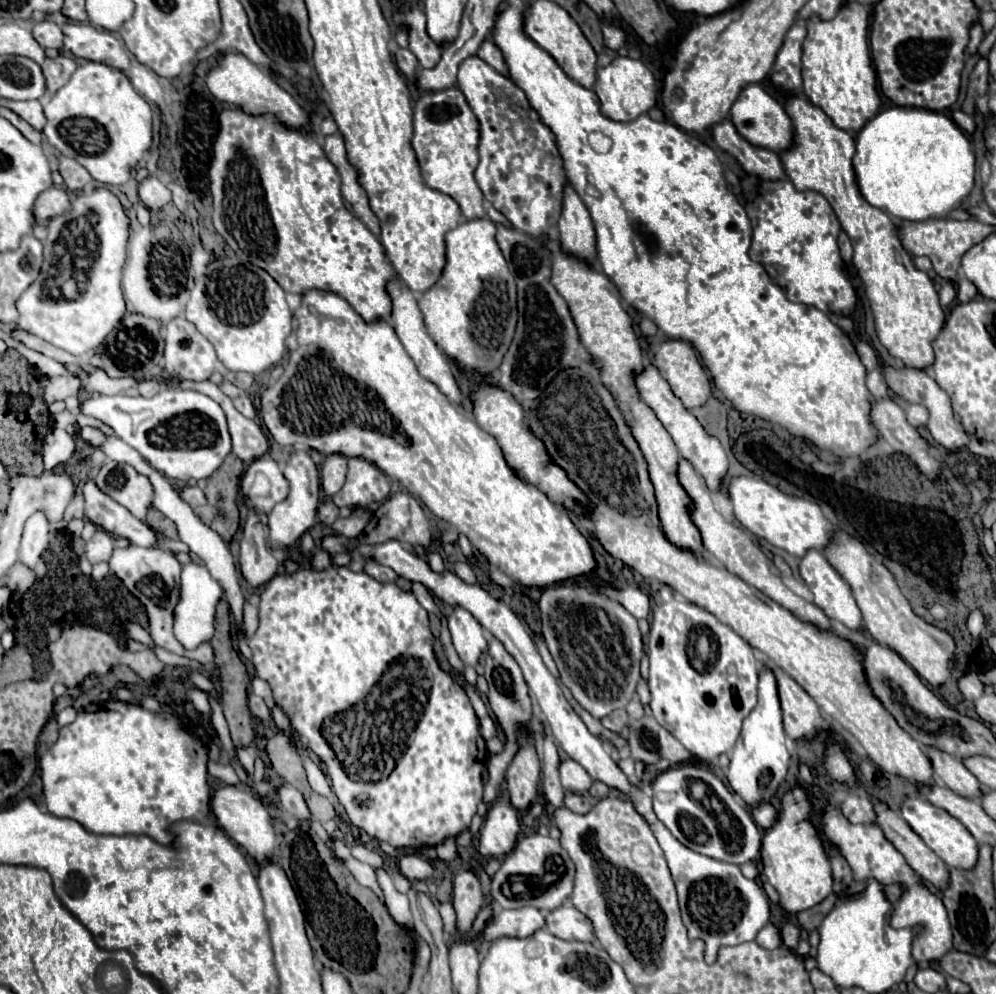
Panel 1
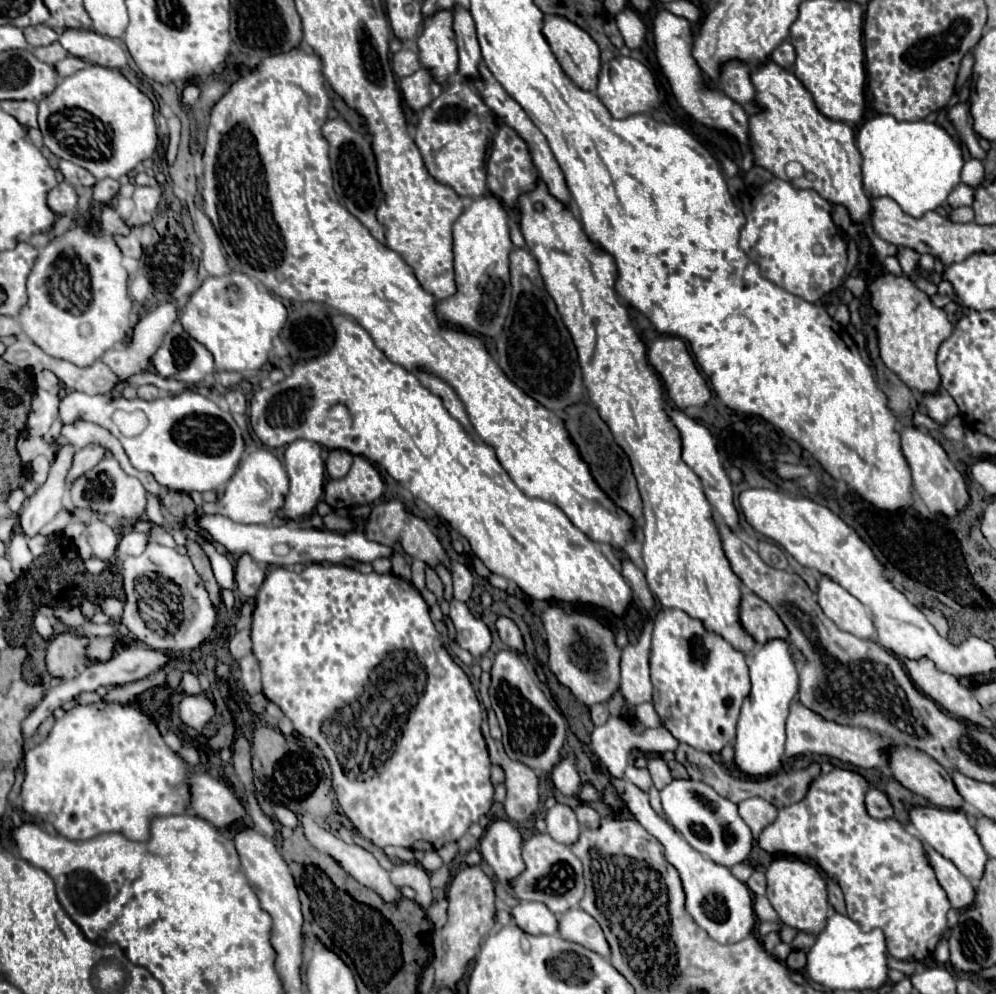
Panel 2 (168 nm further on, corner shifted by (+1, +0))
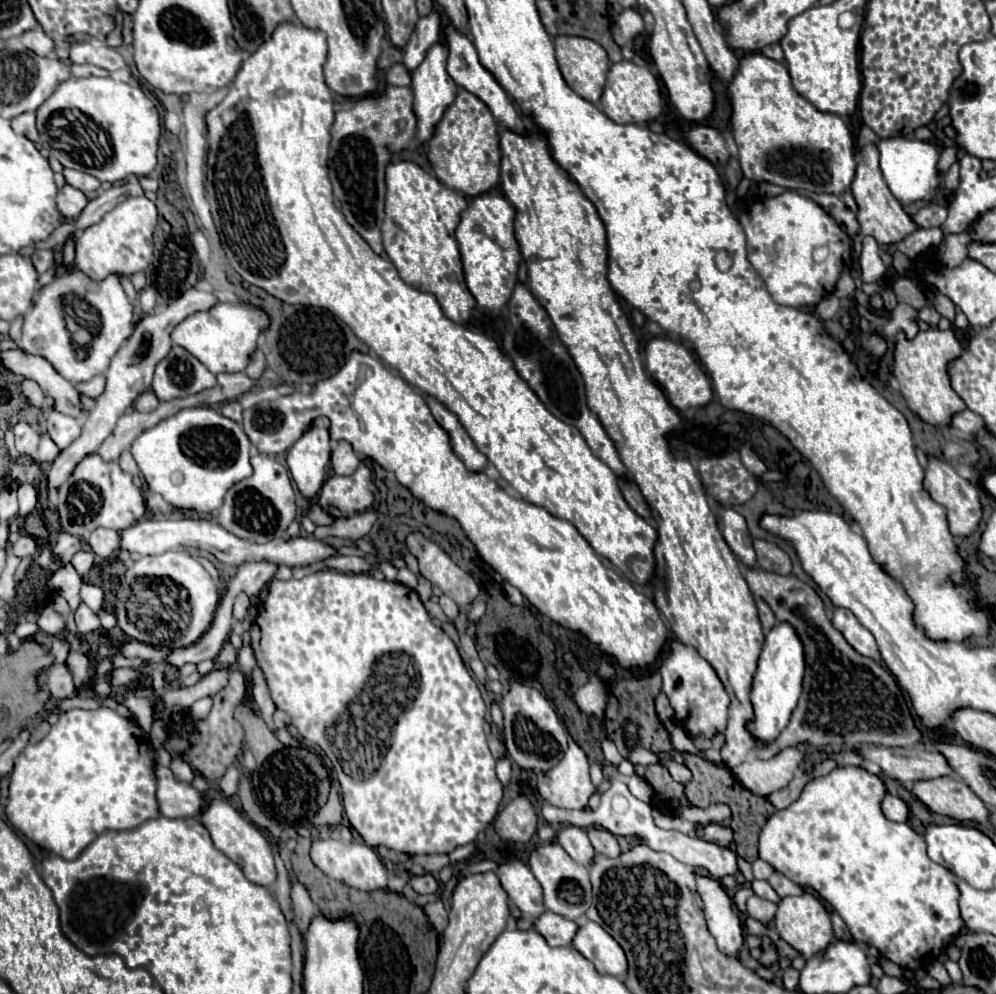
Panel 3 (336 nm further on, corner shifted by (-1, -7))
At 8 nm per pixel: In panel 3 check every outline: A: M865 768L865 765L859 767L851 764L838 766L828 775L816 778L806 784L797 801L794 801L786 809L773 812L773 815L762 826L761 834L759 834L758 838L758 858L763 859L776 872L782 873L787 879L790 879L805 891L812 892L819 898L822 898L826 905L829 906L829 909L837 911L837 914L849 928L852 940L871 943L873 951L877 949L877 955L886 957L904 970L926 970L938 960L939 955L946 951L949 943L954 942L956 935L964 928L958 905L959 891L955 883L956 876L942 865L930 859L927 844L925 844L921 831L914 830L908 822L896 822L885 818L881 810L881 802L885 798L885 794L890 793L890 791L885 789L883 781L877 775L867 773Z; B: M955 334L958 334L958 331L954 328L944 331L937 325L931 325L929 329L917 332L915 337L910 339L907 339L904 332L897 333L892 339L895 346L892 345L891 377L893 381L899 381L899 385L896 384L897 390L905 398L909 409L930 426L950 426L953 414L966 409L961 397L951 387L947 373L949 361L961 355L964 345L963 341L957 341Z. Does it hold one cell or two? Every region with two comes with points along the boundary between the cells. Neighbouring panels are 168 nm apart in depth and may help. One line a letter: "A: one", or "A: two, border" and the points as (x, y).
A: one
B: one

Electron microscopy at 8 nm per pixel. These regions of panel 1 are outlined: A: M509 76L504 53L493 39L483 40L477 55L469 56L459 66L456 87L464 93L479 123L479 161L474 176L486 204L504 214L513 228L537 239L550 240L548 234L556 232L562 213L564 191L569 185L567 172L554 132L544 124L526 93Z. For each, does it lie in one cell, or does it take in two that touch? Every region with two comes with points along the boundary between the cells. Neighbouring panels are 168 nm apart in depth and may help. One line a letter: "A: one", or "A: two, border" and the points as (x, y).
A: two, border (476, 55), (494, 70), (508, 77)

